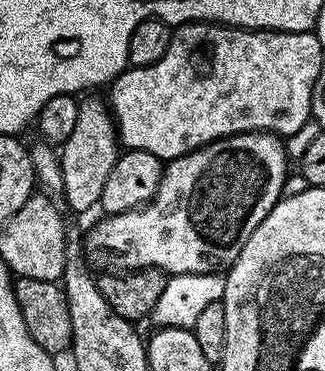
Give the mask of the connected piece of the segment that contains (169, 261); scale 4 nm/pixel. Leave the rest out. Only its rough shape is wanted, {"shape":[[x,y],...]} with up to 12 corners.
{"shape":[[285,141],[167,161],[82,240],[93,269],[220,274],[282,199]]}

